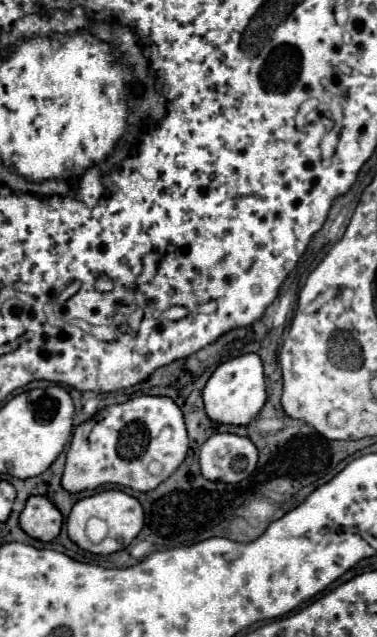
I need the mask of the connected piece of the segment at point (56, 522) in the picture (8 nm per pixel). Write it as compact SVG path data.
M31 496L19 516L19 524L31 538L51 542L61 530L63 516L47 496Z

